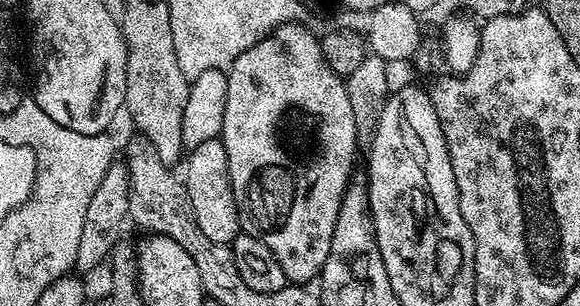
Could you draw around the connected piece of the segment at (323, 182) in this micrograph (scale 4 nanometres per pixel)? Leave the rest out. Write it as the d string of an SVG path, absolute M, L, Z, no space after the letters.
M298 23L280 25L278 29L272 29L266 37L259 39L259 43L255 43L255 47L247 47L247 51L243 51L243 55L239 55L239 59L235 59L235 63L229 66L226 111L223 112L223 125L219 138L227 147L227 163L241 220L241 232L255 235L263 239L267 247L271 247L271 255L279 259L279 267L283 267L283 275L289 283L309 283L305 281L311 280L312 277L314 280L327 263L327 255L331 251L331 235L335 231L335 219L339 215L339 203L355 172L353 156L358 156L359 153L356 143L355 116L351 109L351 100L348 98L346 82L333 72L332 65L329 64L325 52L321 49L318 34L313 34L307 26L308 24Z

